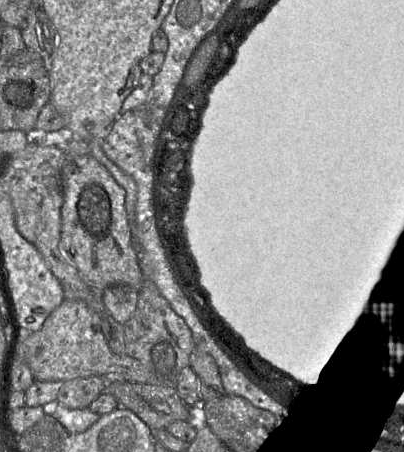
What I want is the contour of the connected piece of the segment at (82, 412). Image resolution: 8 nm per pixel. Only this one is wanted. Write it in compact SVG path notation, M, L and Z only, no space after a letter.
M53 402L43 406L45 415L52 416L59 421L69 434L78 434L85 432L100 416L90 411L89 408L84 409L68 409L58 402Z

